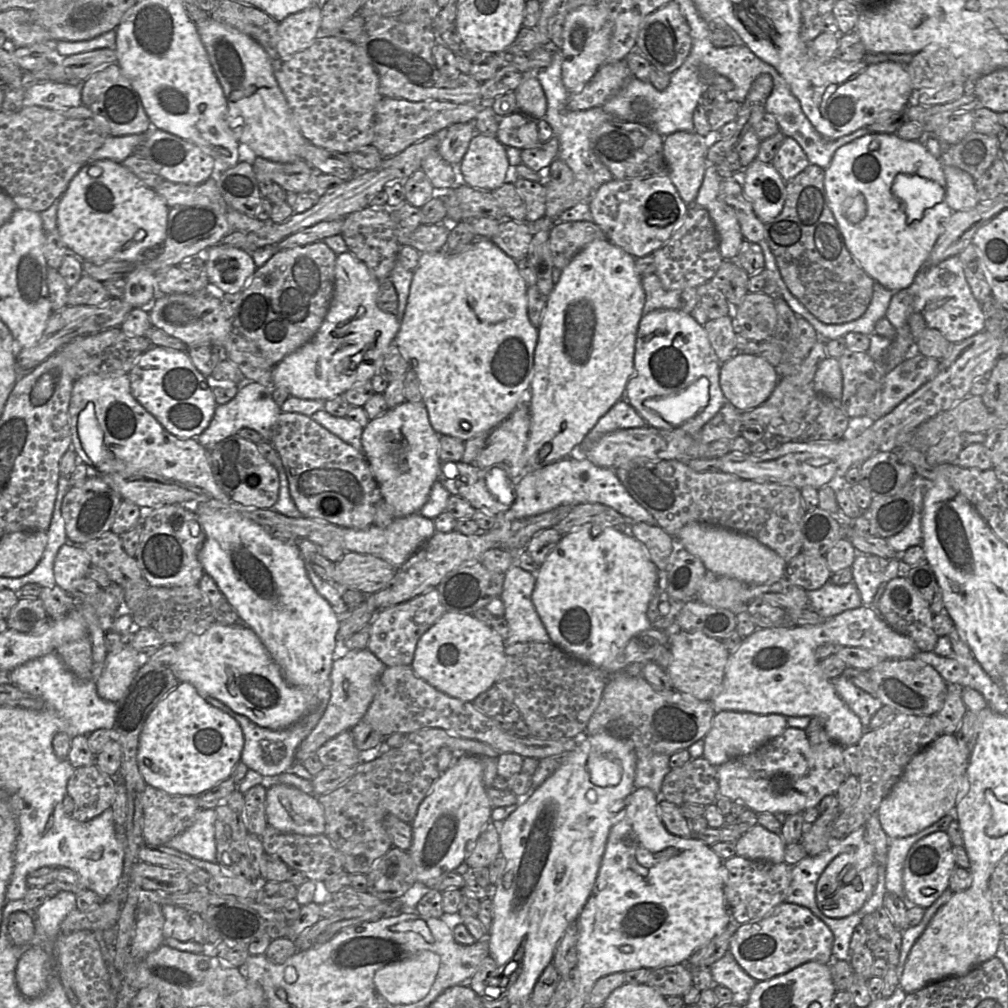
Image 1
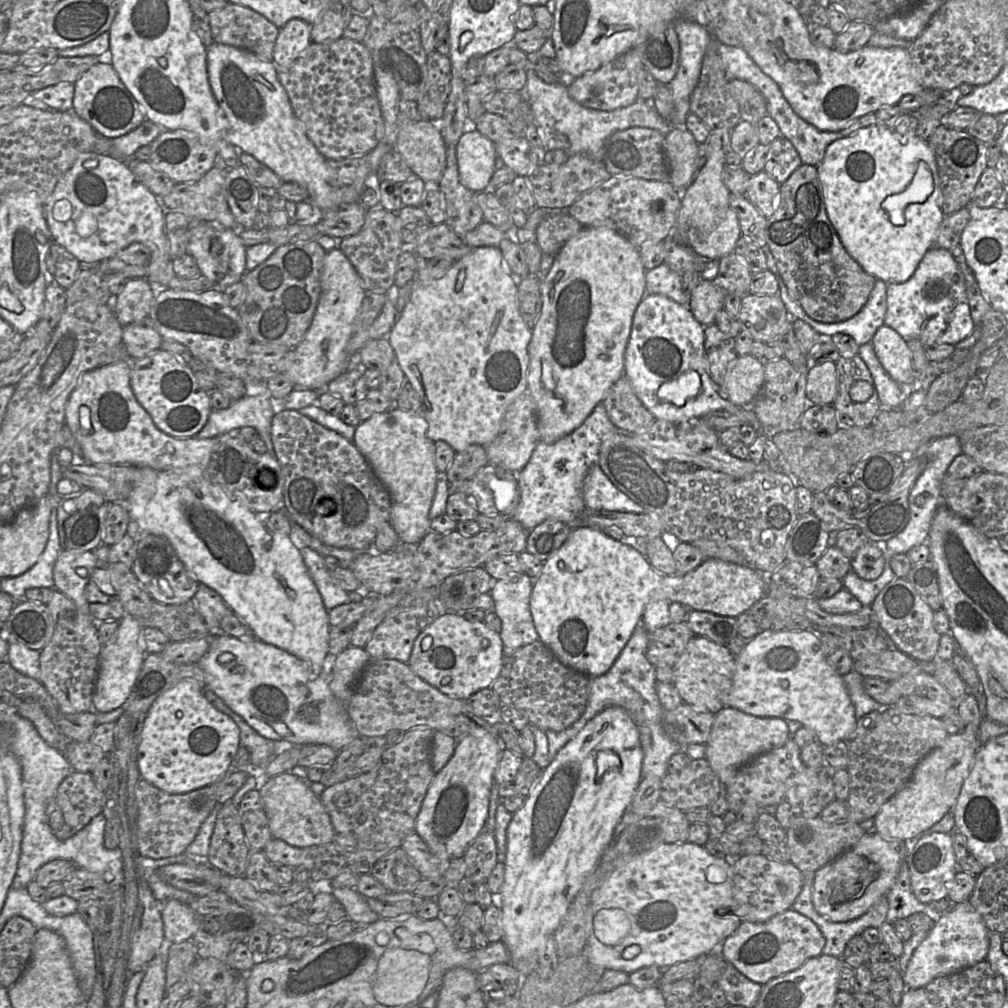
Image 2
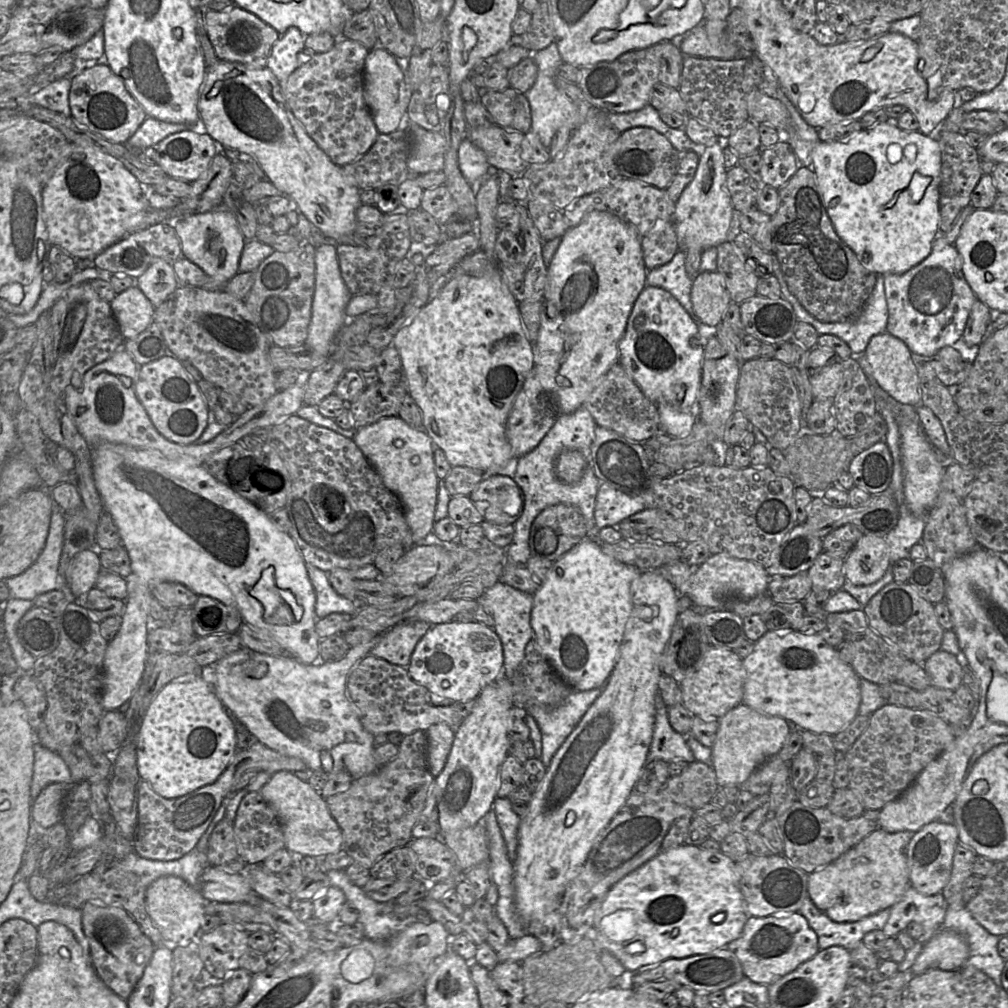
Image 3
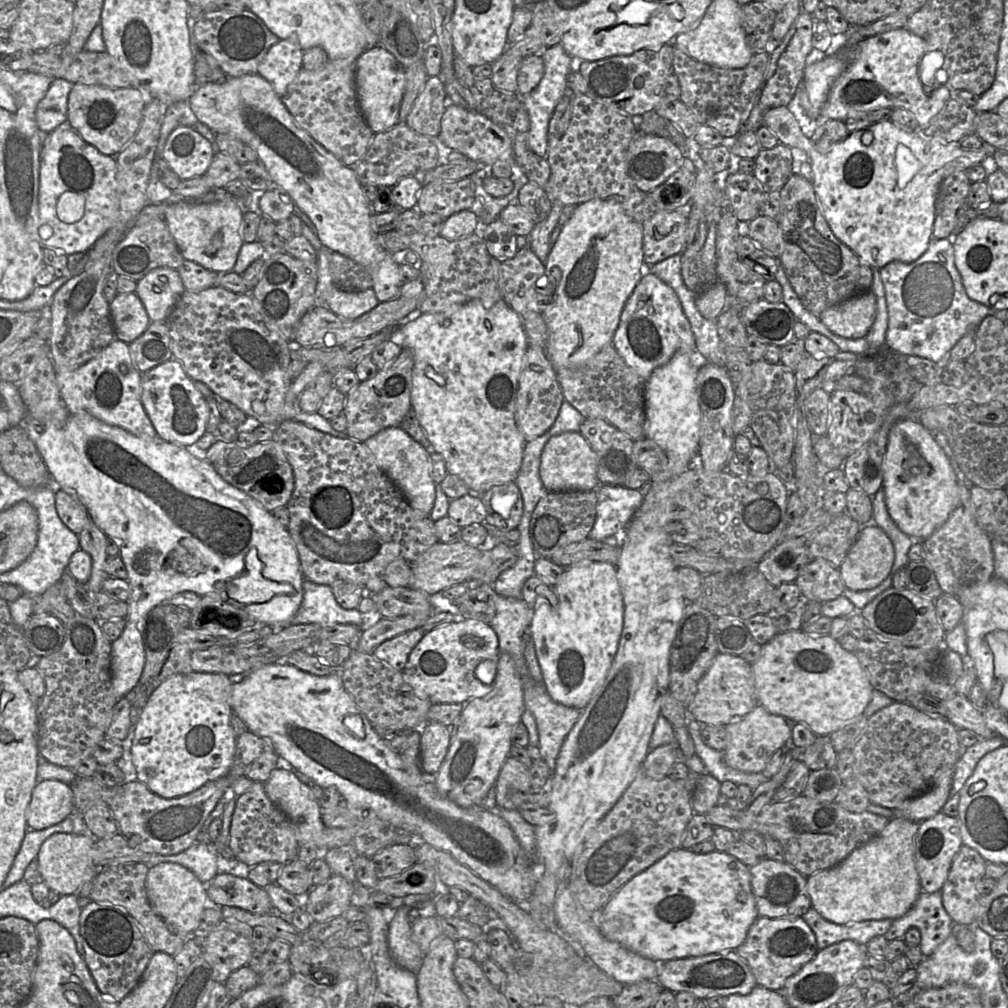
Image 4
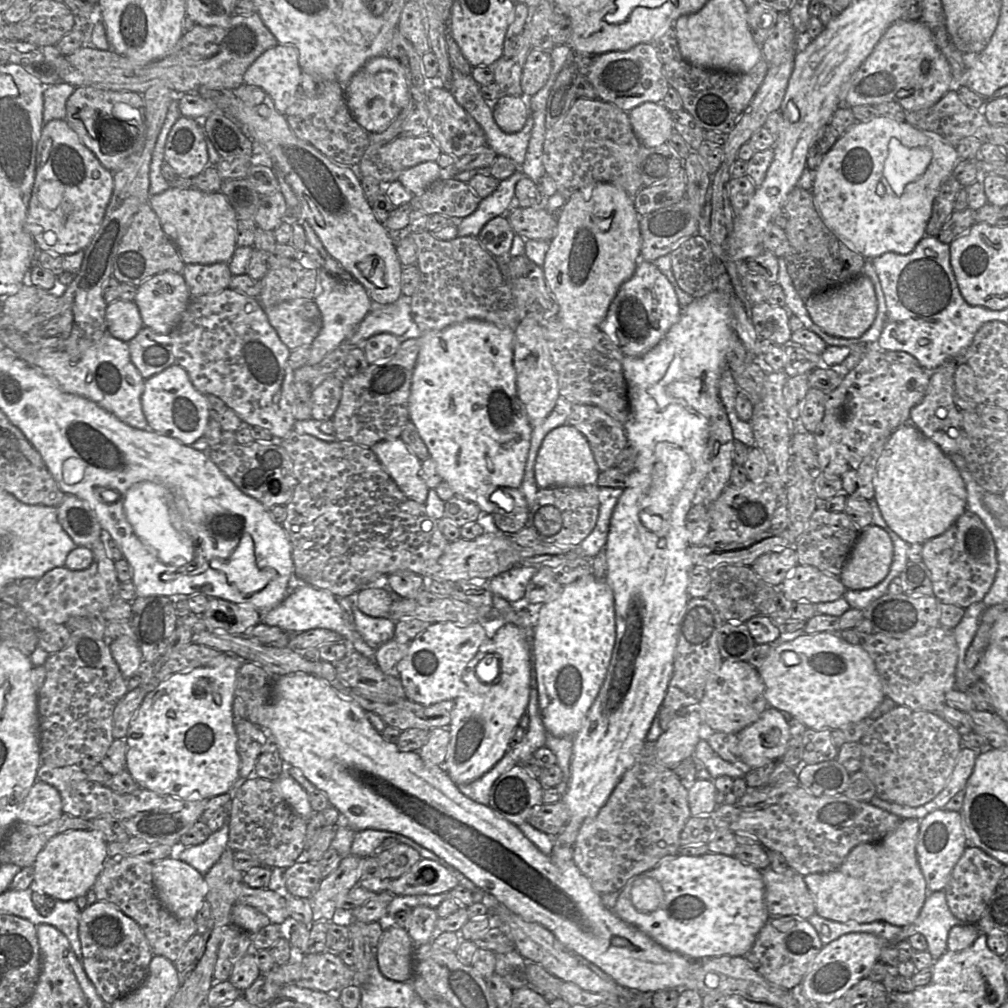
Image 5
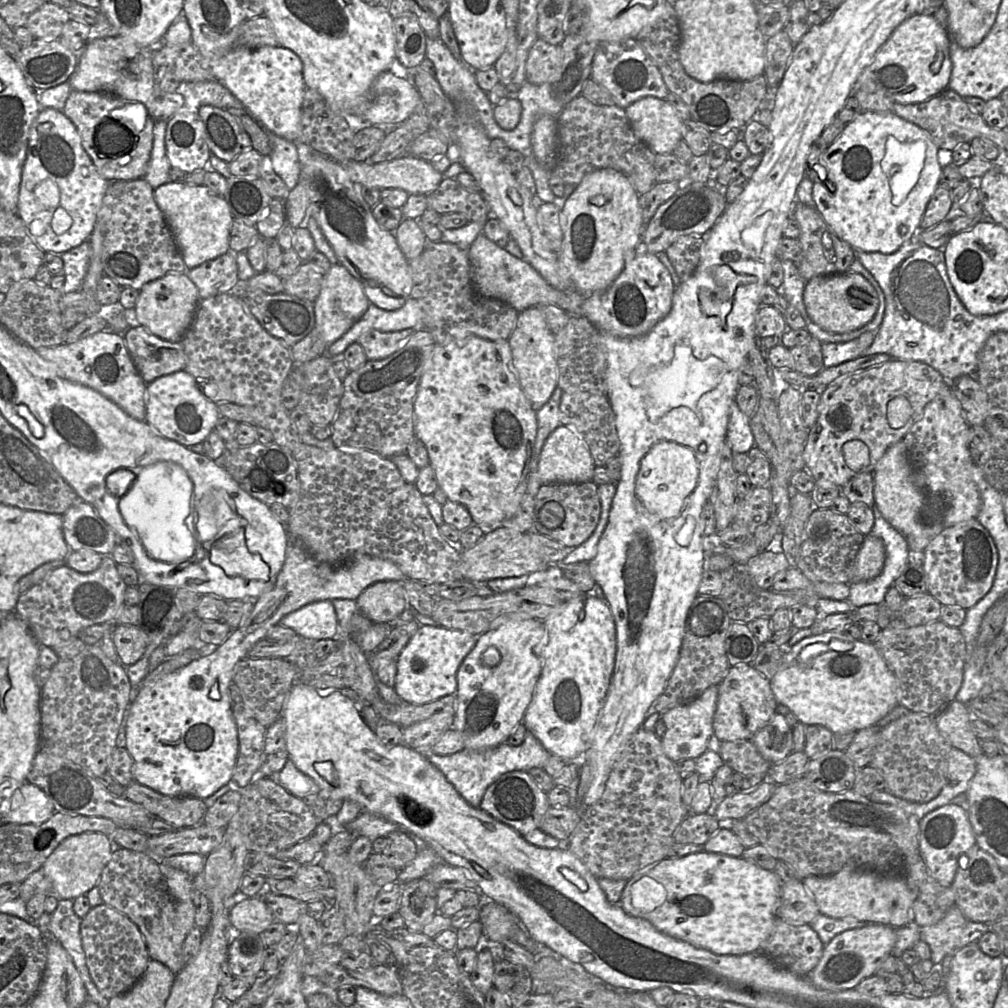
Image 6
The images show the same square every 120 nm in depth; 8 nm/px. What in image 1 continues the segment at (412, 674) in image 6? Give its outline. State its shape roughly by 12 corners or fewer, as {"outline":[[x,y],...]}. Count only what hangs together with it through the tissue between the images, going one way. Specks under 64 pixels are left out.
{"outline":[[446,611],[419,638],[411,667],[472,702],[505,665],[504,639]]}

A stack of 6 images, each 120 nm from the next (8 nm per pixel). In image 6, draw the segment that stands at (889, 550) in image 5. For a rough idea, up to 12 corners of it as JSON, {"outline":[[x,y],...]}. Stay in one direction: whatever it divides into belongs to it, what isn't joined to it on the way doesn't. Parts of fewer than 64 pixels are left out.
{"outline":[[867,534],[851,582],[867,581],[883,570],[885,547]]}

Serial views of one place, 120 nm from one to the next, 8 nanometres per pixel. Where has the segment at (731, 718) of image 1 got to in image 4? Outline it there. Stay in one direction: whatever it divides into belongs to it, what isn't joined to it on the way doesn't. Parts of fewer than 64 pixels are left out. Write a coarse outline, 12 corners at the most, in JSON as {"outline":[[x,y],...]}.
{"outline":[[759,704],[725,726],[730,767],[762,772],[791,741],[784,717]]}

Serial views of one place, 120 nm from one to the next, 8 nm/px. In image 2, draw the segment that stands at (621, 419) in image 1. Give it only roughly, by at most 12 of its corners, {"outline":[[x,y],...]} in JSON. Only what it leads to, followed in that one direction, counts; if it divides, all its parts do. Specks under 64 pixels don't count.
{"outline":[[602,403],[570,434],[539,441],[510,516],[582,526],[583,484],[605,437]]}

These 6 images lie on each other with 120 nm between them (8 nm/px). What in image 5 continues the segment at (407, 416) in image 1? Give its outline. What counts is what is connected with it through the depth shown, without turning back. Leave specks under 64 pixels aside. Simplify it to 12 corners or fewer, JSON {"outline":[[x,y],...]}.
{"outline":[[401,438],[370,449],[400,490],[425,504],[422,461]]}

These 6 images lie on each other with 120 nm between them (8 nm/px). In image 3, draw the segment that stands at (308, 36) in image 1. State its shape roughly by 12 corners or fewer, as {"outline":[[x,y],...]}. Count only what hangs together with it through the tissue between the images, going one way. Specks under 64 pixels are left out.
{"outline":[[290,27],[273,45],[267,68],[279,83],[299,66],[306,36]]}

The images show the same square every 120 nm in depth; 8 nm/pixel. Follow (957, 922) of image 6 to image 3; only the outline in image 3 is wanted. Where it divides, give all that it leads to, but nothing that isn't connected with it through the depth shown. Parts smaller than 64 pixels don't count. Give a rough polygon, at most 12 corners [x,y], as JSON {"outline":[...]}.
{"outline":[[910,885],[883,931],[896,937],[915,921],[925,944],[943,928],[948,904]]}

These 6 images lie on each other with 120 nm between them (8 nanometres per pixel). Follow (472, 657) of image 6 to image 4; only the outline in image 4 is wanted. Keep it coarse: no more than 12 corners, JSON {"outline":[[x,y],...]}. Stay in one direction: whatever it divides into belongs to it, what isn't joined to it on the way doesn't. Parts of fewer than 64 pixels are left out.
{"outline":[[509,654],[480,662],[491,690],[465,703],[435,775],[481,806],[526,709]]}

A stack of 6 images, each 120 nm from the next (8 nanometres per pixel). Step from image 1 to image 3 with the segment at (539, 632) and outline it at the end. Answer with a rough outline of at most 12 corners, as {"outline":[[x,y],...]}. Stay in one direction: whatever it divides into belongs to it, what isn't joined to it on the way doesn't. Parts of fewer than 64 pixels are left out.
{"outline":[[498,581],[477,599],[512,679],[534,638],[533,595]]}

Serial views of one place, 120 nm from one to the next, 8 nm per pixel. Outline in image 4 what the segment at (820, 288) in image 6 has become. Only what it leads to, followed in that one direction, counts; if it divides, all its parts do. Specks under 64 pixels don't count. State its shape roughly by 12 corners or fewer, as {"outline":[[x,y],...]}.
{"outline":[[870,289],[824,310],[834,334],[859,339],[871,329]]}

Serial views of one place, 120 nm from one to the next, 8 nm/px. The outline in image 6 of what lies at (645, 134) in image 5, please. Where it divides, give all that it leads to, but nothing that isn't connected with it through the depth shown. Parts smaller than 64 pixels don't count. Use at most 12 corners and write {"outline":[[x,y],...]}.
{"outline":[[657,97],[625,108],[635,135],[655,154],[683,139],[683,121]]}

